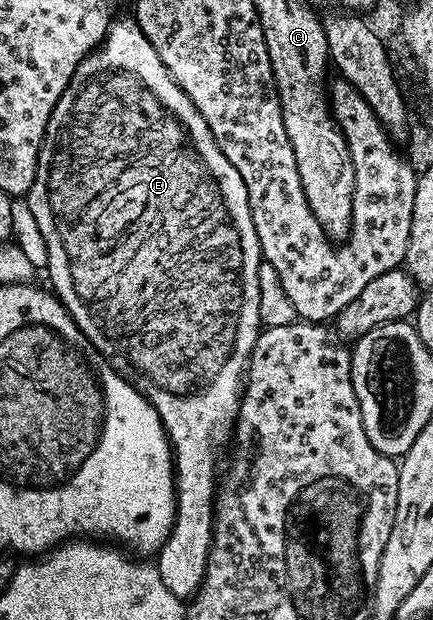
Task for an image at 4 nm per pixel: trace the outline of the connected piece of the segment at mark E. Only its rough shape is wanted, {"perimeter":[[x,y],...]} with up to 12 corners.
{"perimeter":[[135,19],[50,114],[51,291],[160,415],[195,596],[260,337],[246,182]]}

